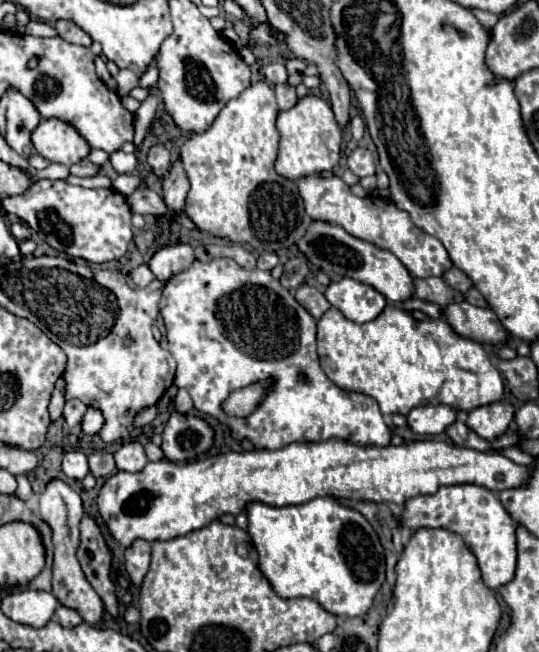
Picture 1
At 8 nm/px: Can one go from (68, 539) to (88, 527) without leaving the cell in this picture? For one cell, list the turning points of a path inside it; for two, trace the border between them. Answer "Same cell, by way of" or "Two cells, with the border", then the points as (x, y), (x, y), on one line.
Two cells, with the border (84, 515), (80, 525), (81, 543), (77, 550), (77, 558), (81, 563), (81, 568), (89, 584), (101, 597), (105, 610)

